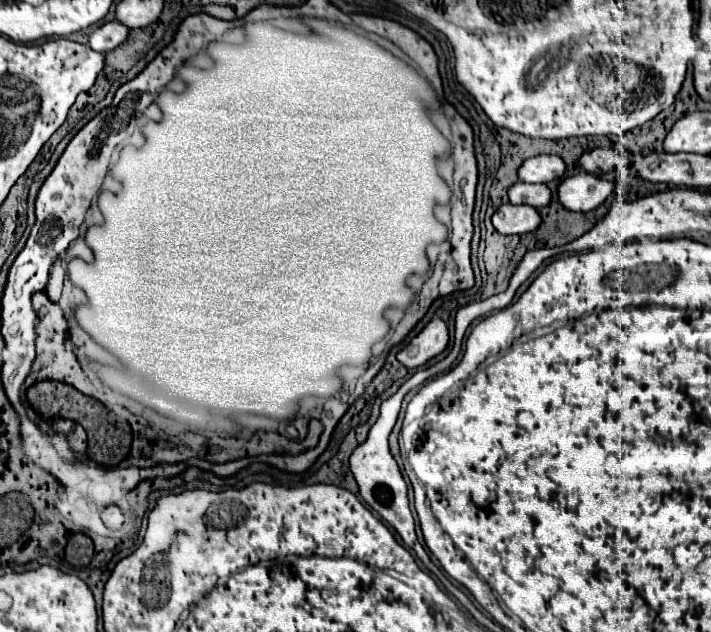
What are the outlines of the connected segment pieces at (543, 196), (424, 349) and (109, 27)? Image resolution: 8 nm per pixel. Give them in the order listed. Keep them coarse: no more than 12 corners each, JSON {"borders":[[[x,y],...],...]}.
{"borders":[[[515,183],[509,201],[545,207],[551,189],[543,183]],[[433,317],[397,359],[407,369],[425,365],[449,343],[447,323]],[[113,21],[91,33],[89,47],[101,53],[129,37],[125,23]]]}

